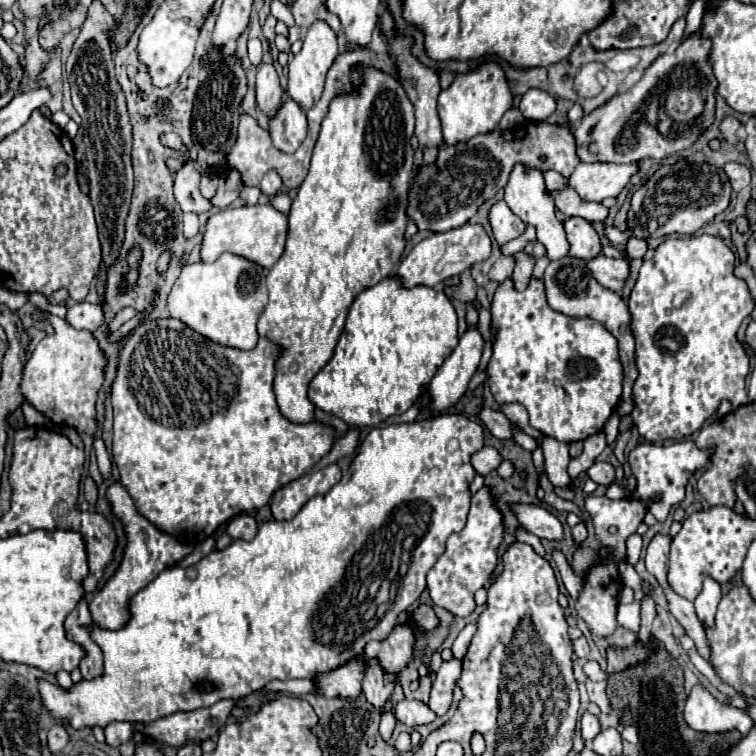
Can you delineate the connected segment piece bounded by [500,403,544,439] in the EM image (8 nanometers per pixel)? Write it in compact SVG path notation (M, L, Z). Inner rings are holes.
M518 403L502 405L501 411L526 434L533 438L542 438L544 435L529 425L529 417L526 409Z

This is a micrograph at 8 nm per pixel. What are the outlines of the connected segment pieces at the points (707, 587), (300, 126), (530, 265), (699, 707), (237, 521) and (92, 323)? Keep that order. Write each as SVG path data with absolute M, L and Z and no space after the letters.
M706 579L702 593L700 593L700 595L696 597L696 601L694 601L696 615L698 615L698 619L700 619L706 627L714 627L716 607L718 607L720 599L722 599L720 585L718 585L714 579Z
M286 99L282 109L274 119L270 119L270 135L276 149L284 153L294 153L308 133L308 119L300 105L292 99Z
M518 251L518 255L514 255L514 261L516 261L516 267L512 273L514 285L516 285L516 289L524 289L530 275L532 275L536 259L534 259L534 255L528 255L526 251Z
M702 683L694 685L686 699L684 721L692 729L704 733L728 733L738 729L746 735L754 727L754 721L742 709L730 705L728 701L720 701Z
M246 513L236 515L226 527L226 533L232 539L246 539L246 541L250 541L256 535L256 531L258 531L258 523L254 521L252 515L246 515Z
M82 301L68 309L66 321L76 329L96 331L100 325L104 325L104 309L102 305L92 305L92 303Z

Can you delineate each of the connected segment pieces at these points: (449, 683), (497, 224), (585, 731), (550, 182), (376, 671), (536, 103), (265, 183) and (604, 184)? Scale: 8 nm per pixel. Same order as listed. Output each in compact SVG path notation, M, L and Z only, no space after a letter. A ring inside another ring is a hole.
M452 659L448 663L442 663L440 671L436 673L434 685L432 685L432 693L430 693L430 703L428 707L442 717L450 703L452 703L452 695L454 695L454 687L458 683L458 675L462 673L462 663L458 659Z
M498 201L492 205L490 225L498 245L508 243L510 239L516 239L518 235L522 235L522 231L526 231L526 225L510 211L510 207L504 201Z
M584 713L582 715L582 739L584 739L584 743L590 745L594 735L598 735L598 731L600 731L598 719L594 715L590 715L590 713Z
M546 171L544 179L546 179L546 187L548 187L548 191L550 191L552 195L558 195L562 189L568 187L568 179L564 179L564 177L562 177L560 173L556 173L556 171Z
M374 661L370 663L366 675L364 675L364 695L368 699L368 703L374 703L374 707L378 707L378 711L384 713L384 705L390 697L390 687L384 683L384 673L380 669L380 665Z
M528 89L518 105L520 113L530 121L544 121L556 111L556 99L542 89Z
M270 169L270 171L264 175L264 179L262 179L262 183L260 183L260 189L262 189L266 195L276 195L276 193L282 189L282 179L280 179L278 171Z
M578 163L578 167L570 175L570 185L582 199L600 203L606 197L620 195L632 175L636 175L638 171L638 163Z

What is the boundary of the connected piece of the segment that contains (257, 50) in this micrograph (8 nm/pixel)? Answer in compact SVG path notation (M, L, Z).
M260 39L248 41L248 57L250 57L252 65L256 65L256 67L262 63L262 43L260 43Z

